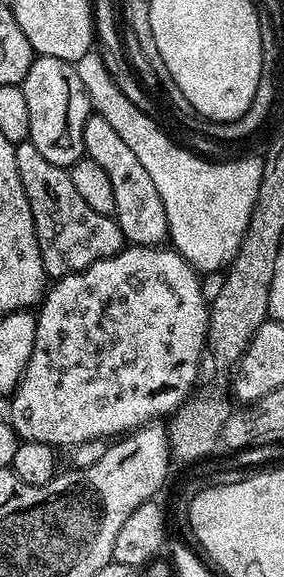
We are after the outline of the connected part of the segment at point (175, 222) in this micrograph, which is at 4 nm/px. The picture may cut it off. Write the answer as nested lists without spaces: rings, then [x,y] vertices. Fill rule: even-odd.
[[[180,142],[175,144],[175,151],[163,151],[163,153],[136,153],[137,161],[141,162],[149,177],[153,180],[153,185],[157,186],[157,191],[161,196],[162,203],[165,205],[168,238],[172,248],[176,250],[180,256],[192,268],[200,273],[217,273],[220,272],[227,264],[235,258],[239,251],[240,243],[243,240],[245,229],[248,228],[249,217],[252,216],[253,205],[256,203],[257,193],[260,191],[261,173],[263,172],[264,160],[262,158],[255,159],[249,157],[247,159],[237,159],[235,161],[227,161],[225,163],[215,163],[207,161],[187,150],[187,147]]]

